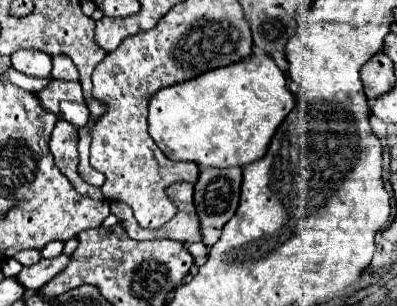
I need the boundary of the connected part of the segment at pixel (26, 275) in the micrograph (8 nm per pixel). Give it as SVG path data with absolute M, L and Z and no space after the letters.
M58 255L52 261L44 261L40 259L38 263L30 265L30 267L22 267L22 271L16 275L16 281L24 287L24 289L40 289L40 285L46 285L52 277L56 277L56 273L60 273L60 269L64 269L64 265L68 265L70 255Z

